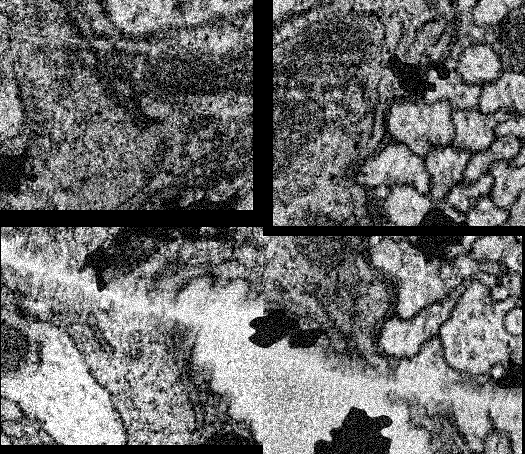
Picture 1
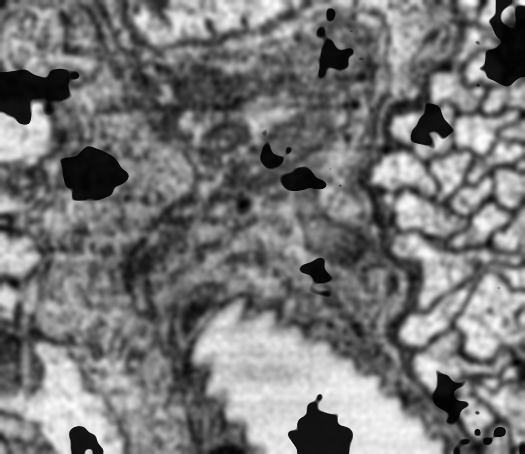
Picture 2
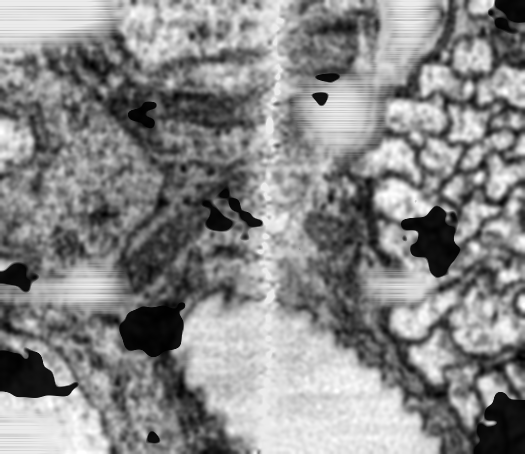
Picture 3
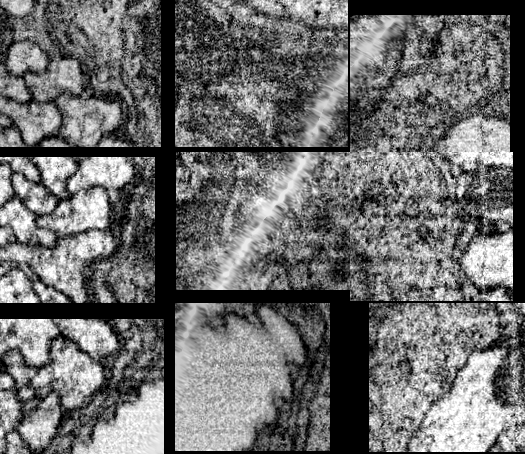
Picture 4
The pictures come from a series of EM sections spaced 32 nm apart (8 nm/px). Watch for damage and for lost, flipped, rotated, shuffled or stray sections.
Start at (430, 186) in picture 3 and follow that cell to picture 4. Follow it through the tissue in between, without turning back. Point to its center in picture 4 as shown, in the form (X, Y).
(55, 168)

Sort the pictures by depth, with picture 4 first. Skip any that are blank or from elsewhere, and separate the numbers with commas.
4, 2, 1, 3

